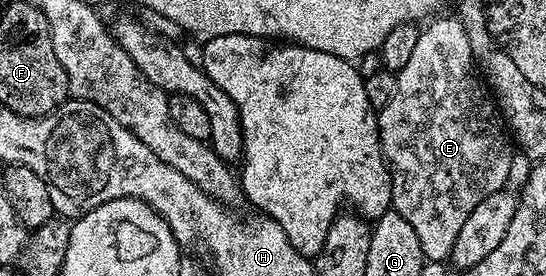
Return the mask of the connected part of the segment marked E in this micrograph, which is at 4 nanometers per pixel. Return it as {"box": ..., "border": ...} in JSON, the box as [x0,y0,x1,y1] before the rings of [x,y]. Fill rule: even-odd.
{"box":[377,18,515,260],"border":[[[457,18],[434,20],[430,21],[432,24],[428,28],[424,27],[420,31],[413,55],[410,56],[406,66],[397,73],[397,94],[393,94],[393,98],[389,98],[389,102],[384,108],[378,109],[377,115],[383,156],[387,159],[388,168],[391,169],[391,208],[401,214],[405,218],[405,222],[409,222],[409,226],[413,226],[417,238],[421,238],[421,250],[427,260],[447,260],[453,250],[453,242],[457,242],[457,234],[461,230],[461,226],[465,226],[465,218],[469,218],[469,214],[473,214],[473,210],[477,210],[479,203],[485,198],[489,198],[489,194],[502,192],[507,188],[510,162],[513,161],[515,152],[512,137],[497,111],[496,101],[493,99],[492,93],[485,87],[484,81],[477,71],[475,58],[471,55],[469,38],[465,34],[465,26]]]}

